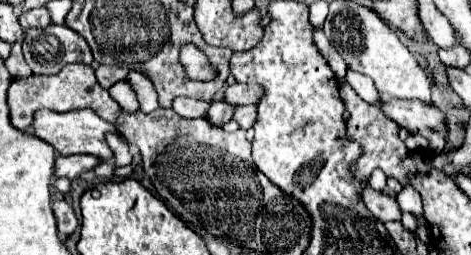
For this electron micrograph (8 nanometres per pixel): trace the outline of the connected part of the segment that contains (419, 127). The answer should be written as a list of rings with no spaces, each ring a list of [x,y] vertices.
[[[389,98],[379,102],[379,110],[395,120],[401,128],[407,128],[411,134],[421,134],[427,138],[427,150],[437,156],[443,152],[445,144],[445,120],[439,108],[423,106],[423,102],[399,102]]]

